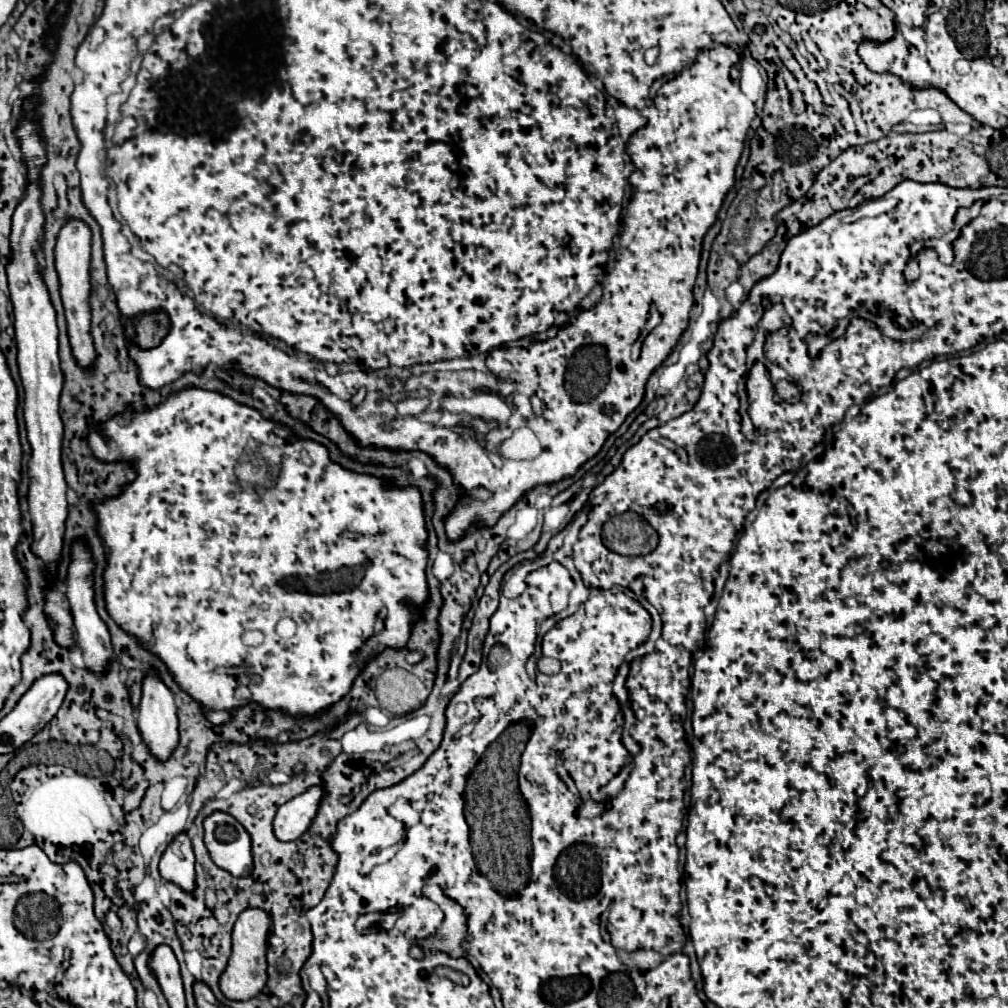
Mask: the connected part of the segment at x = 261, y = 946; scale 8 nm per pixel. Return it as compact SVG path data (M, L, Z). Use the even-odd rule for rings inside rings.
M249 908L239 914L233 928L233 952L225 972L221 974L221 992L229 1000L251 1000L263 992L267 984L267 938L271 930L269 912L261 908Z

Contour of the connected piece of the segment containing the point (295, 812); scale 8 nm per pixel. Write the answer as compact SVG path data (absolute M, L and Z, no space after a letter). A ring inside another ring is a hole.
M311 786L303 794L279 806L275 822L273 822L275 836L283 842L297 840L299 836L303 836L309 830L323 796L325 796L323 786Z

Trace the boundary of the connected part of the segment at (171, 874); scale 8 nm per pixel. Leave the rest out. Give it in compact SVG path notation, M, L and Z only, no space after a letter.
M179 834L167 846L159 862L161 876L185 892L195 890L195 856L187 834Z

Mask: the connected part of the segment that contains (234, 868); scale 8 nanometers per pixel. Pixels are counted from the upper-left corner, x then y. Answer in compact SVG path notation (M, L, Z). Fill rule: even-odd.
M213 812L205 818L205 846L211 860L233 876L253 872L253 852L249 832L229 814Z

